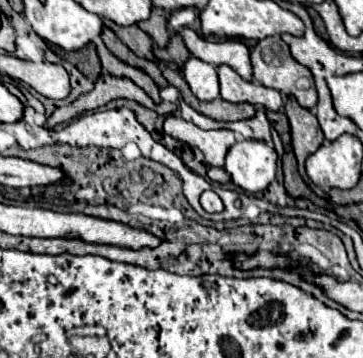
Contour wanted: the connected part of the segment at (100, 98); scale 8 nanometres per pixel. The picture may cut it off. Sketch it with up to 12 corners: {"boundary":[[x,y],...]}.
{"boundary":[[101,72],[95,88],[73,104],[57,108],[45,122],[53,128],[109,100],[135,100],[161,114],[173,106],[155,104],[129,78]]}

